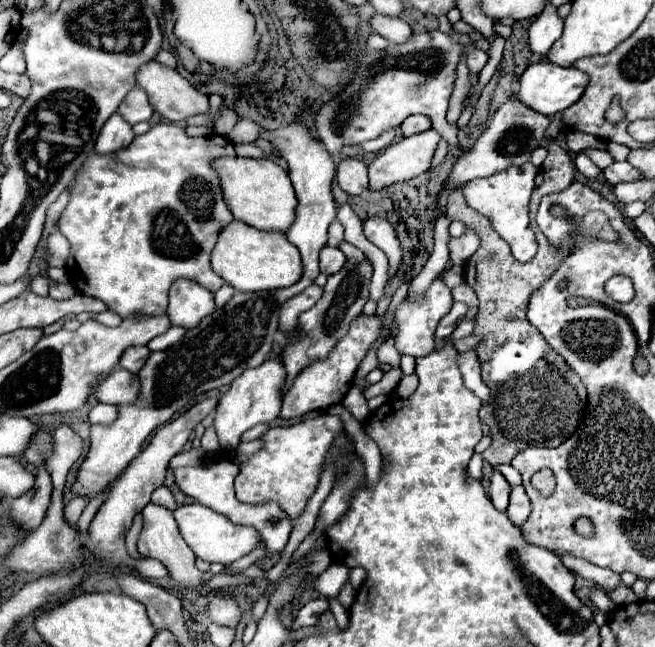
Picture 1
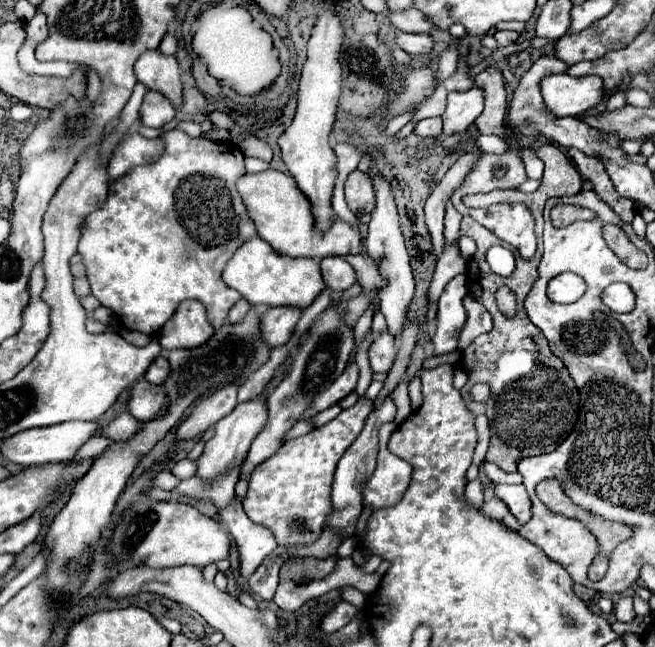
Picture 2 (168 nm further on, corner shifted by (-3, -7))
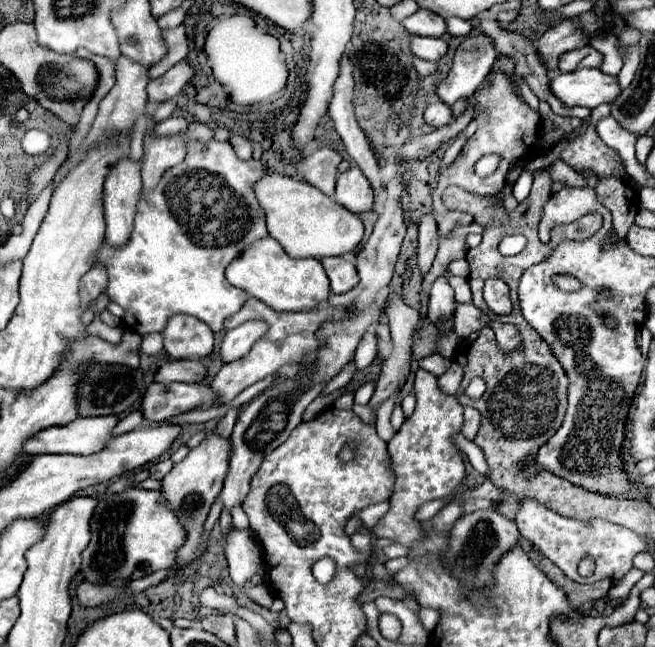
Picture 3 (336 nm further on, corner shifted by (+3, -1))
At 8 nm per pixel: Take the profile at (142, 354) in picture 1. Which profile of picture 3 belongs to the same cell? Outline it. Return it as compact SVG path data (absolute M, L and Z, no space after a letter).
M183 359L183 361L167 361L161 365L161 369L155 375L157 383L201 383L205 379L205 365L197 359Z

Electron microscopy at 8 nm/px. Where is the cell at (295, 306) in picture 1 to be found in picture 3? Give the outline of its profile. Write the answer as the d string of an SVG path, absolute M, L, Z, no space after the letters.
M247 321L227 331L221 345L223 363L231 363L245 357L247 351L253 347L253 343L265 335L265 331L267 331L267 325L263 321Z

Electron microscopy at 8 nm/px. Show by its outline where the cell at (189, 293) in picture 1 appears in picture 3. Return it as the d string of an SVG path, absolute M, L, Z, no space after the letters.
M175 315L163 331L171 359L203 359L213 351L213 331L191 315Z

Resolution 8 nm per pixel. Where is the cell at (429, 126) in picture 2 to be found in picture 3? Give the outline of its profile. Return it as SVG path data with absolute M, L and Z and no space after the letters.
M435 101L425 109L425 123L433 127L443 127L451 123L451 119L453 119L453 111L449 105L443 105L443 101Z

